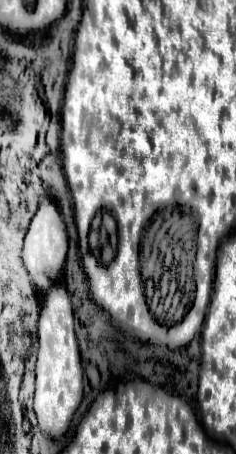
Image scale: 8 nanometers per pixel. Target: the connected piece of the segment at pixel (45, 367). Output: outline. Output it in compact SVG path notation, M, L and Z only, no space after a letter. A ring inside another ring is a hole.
M52 285L46 293L40 323L38 323L38 361L36 361L36 393L34 411L38 415L40 429L50 437L62 437L70 425L74 411L78 409L84 393L84 371L80 363L80 349L74 331L74 307L70 293L64 285Z

